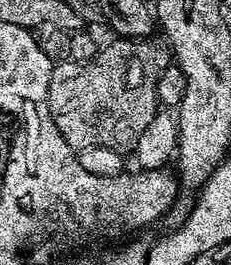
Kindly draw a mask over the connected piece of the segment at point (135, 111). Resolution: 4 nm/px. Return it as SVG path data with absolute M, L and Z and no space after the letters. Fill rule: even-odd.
M155 38L112 41L98 49L97 62L70 59L58 61L52 67L47 99L49 114L73 149L109 146L130 153L160 107L158 80L169 64L168 49Z

